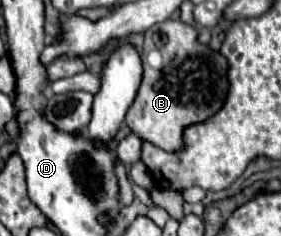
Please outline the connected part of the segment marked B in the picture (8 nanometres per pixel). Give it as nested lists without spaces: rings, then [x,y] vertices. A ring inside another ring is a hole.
[[[162,21],[146,31],[144,35],[144,79],[138,89],[138,97],[126,115],[126,125],[140,139],[152,145],[176,153],[184,149],[184,131],[190,125],[208,121],[226,103],[230,81],[228,81],[228,59],[220,51],[212,51],[210,45],[198,41],[198,29],[182,21]],[[158,51],[162,55],[162,69],[154,69],[146,55]]]

